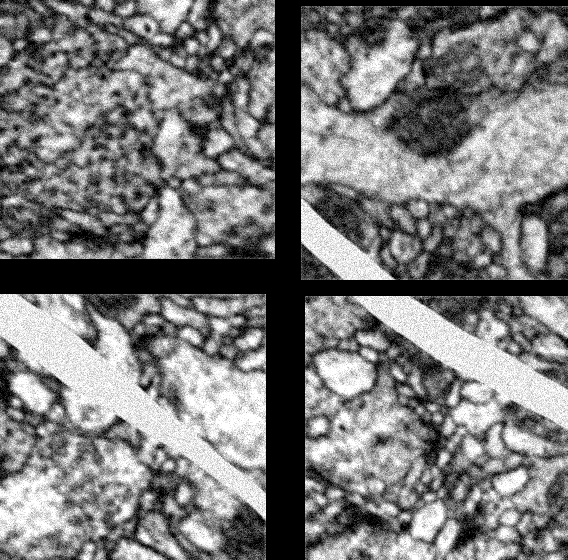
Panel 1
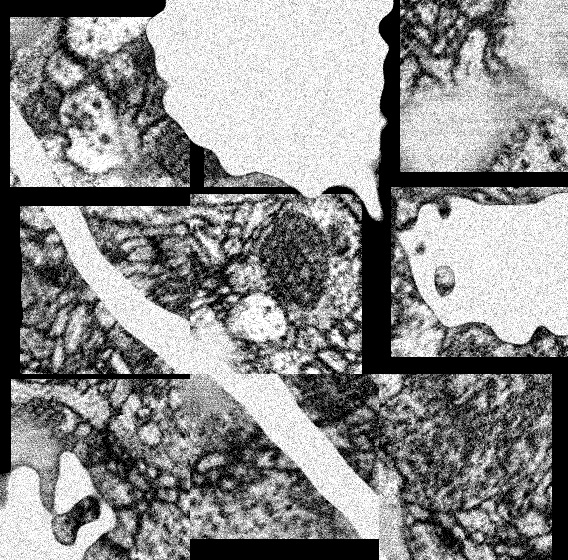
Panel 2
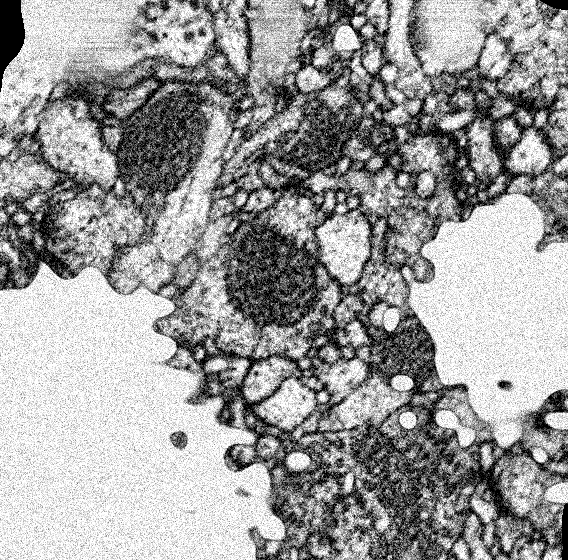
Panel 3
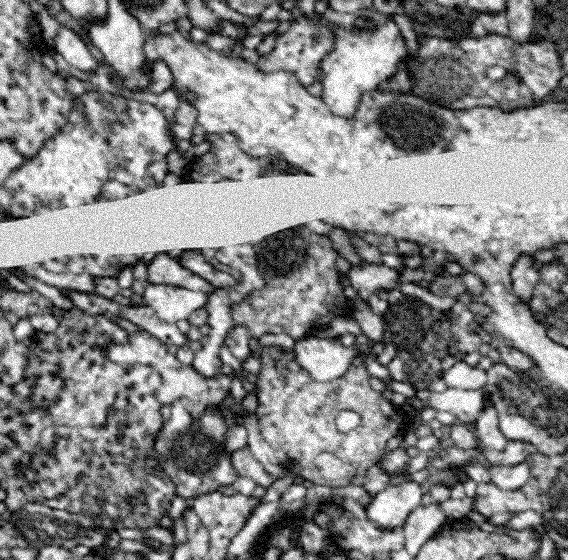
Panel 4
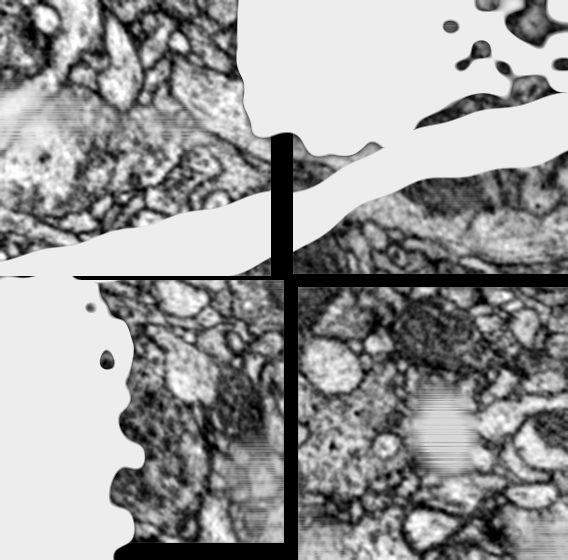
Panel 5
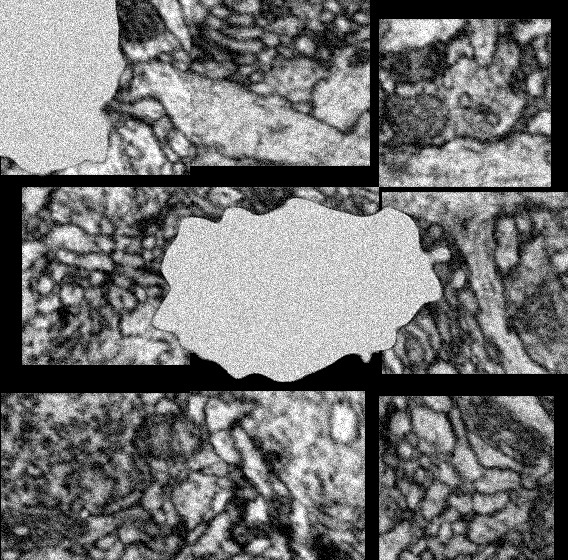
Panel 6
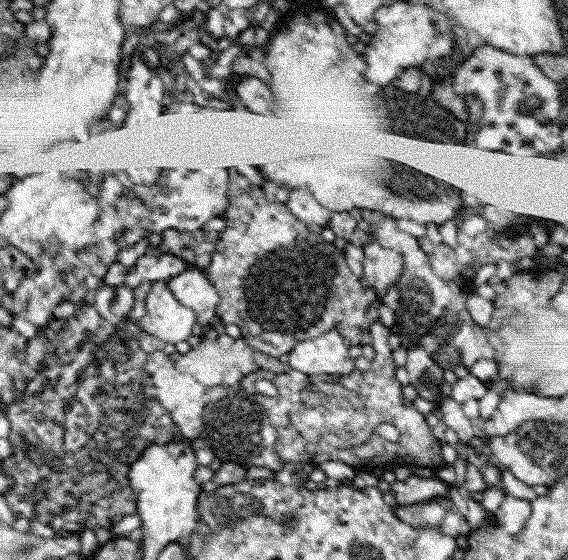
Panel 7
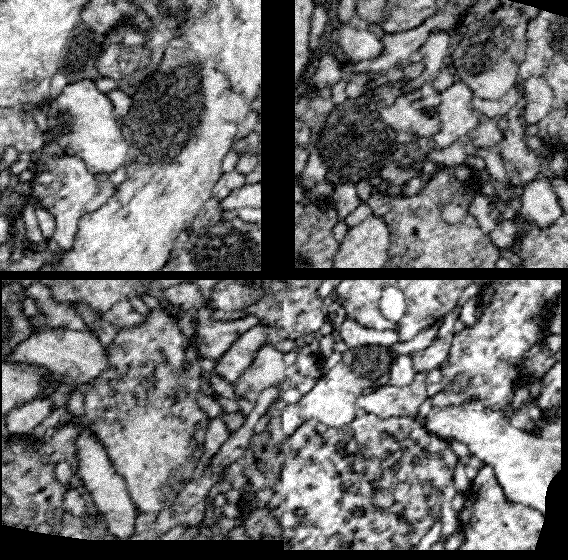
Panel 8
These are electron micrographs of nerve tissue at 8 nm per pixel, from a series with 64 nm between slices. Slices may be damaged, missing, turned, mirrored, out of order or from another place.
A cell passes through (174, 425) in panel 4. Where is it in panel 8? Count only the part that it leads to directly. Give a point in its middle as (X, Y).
(392, 400)

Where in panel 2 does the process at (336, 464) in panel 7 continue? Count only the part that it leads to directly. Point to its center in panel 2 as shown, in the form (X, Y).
(216, 461)

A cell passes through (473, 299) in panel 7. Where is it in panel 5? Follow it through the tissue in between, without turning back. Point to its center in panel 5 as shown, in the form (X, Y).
(489, 324)

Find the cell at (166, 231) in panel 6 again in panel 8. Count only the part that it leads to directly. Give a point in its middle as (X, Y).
(238, 359)

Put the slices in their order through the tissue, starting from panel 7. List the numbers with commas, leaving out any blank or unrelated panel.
7, 3, 2, 5, 8, 1, 4, 6

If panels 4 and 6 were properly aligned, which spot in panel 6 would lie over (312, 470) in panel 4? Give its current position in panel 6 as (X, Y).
(302, 487)

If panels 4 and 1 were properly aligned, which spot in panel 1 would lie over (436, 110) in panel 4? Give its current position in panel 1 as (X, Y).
(451, 102)

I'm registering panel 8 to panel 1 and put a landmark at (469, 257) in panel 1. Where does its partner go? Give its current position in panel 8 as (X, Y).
(332, 111)

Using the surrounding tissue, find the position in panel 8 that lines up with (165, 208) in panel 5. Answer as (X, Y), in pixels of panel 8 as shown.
(224, 343)

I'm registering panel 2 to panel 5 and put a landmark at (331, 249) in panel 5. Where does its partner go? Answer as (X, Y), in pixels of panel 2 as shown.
(275, 228)

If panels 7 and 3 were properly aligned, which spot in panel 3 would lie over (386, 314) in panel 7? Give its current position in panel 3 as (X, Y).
(305, 172)

